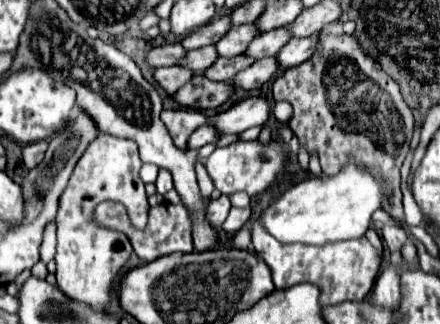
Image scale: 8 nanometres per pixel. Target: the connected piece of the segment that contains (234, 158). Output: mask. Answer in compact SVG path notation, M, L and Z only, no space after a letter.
M258 140L252 142L232 142L226 148L216 148L204 162L204 168L208 176L212 178L216 190L222 194L234 194L234 192L246 192L248 196L260 194L266 188L270 188L280 174L286 170L286 156L282 154L280 142L268 142L262 146Z

